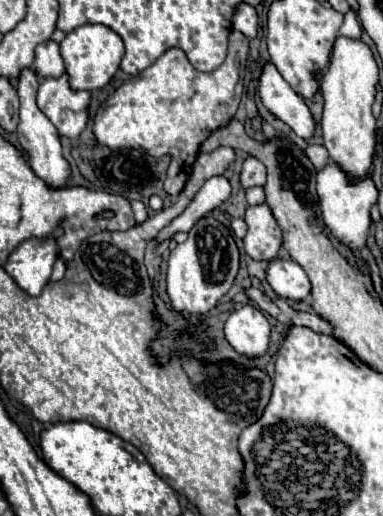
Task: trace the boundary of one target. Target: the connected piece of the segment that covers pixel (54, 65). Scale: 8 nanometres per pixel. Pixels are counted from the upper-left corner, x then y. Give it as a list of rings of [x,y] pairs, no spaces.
[[[52,40],[36,46],[34,72],[38,78],[60,78],[64,74],[64,60],[60,56],[60,46]]]

